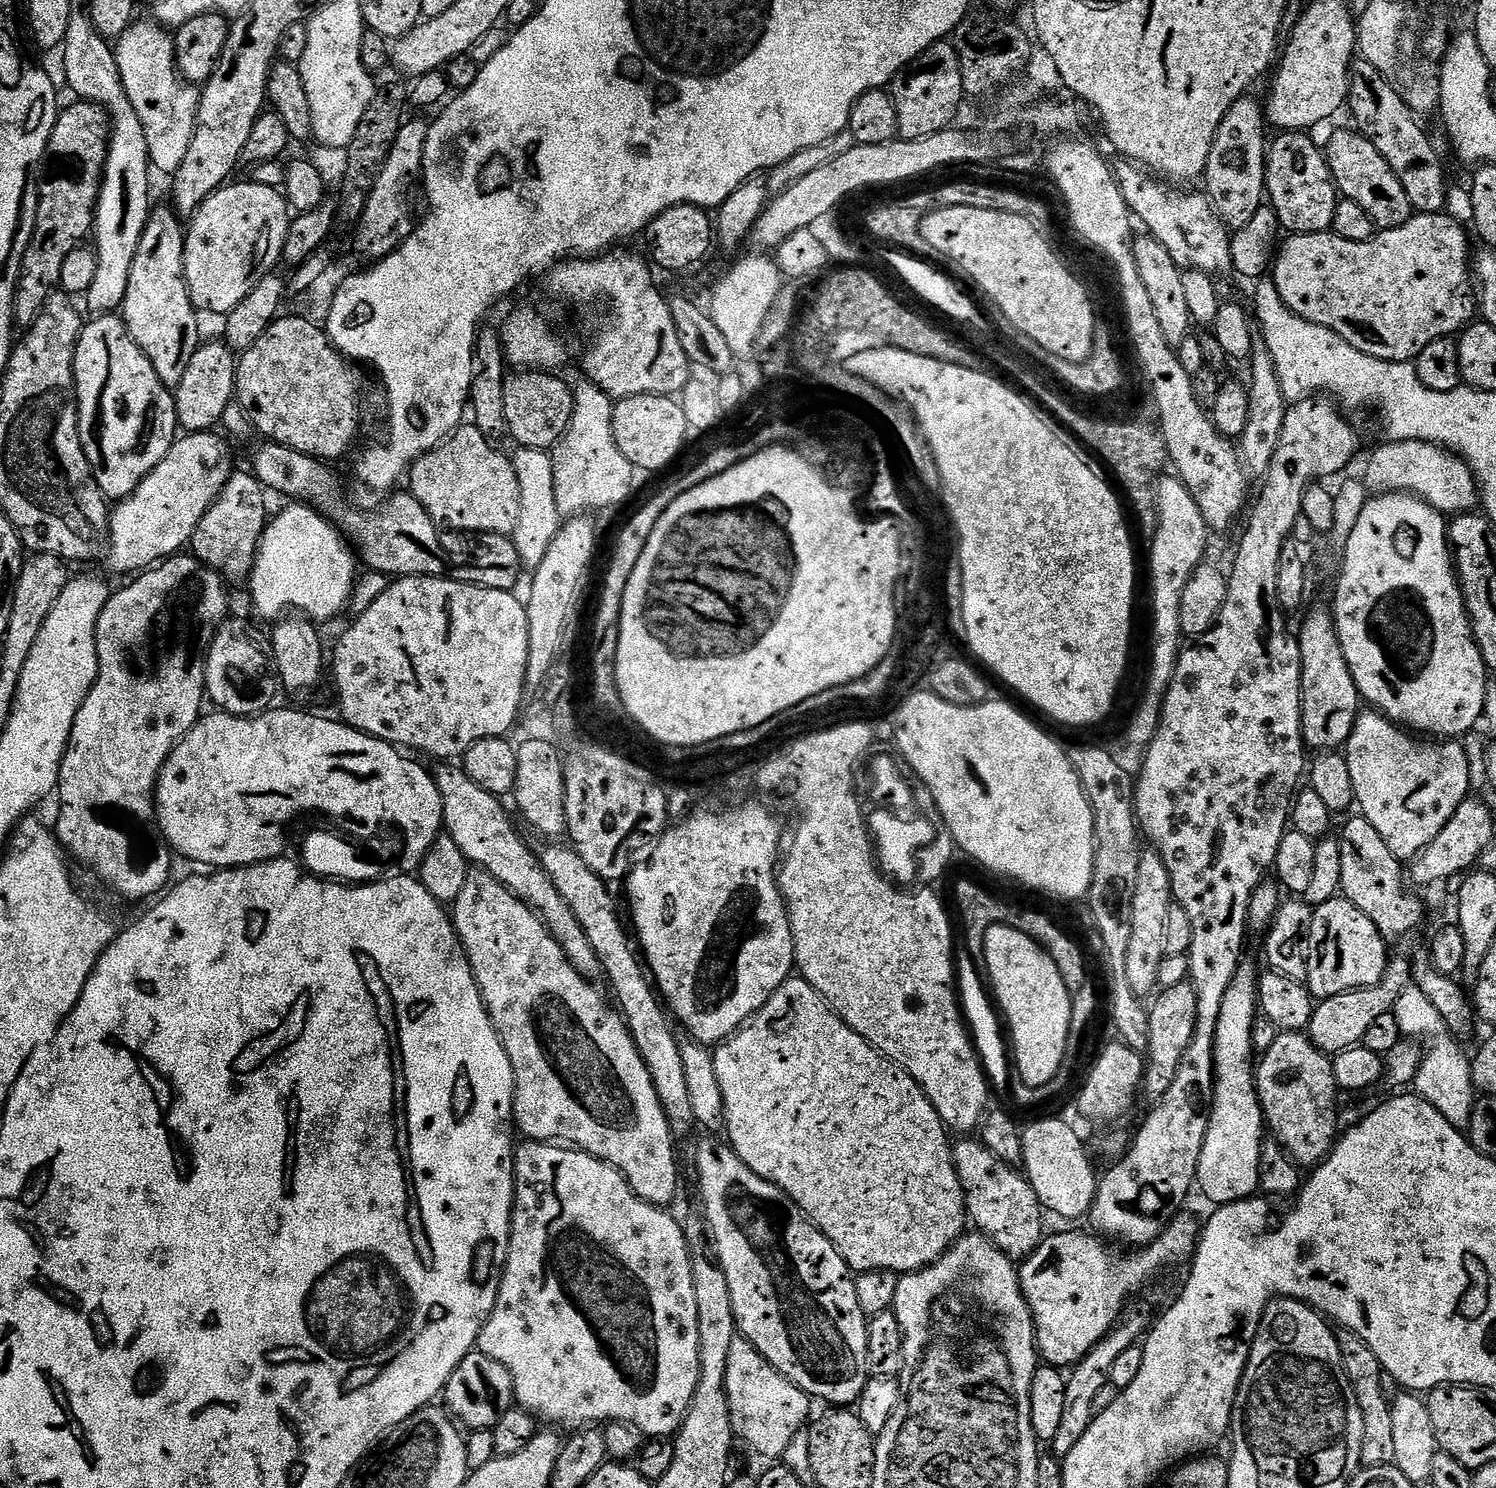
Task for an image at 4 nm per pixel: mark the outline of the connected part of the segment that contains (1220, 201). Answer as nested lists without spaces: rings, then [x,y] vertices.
[[[1245,94],[1230,106],[1216,131],[1210,146],[1203,183],[1208,183],[1206,195],[1217,215],[1229,229],[1241,228],[1254,216],[1266,200],[1266,112],[1251,94]]]

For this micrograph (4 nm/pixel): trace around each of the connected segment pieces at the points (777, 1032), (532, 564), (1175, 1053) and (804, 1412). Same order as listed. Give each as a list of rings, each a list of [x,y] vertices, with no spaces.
[[[790,978],[778,986],[766,1006],[749,1019],[738,1032],[733,1032],[727,1040],[715,1049],[718,1086],[724,1099],[724,1116],[728,1128],[727,1143],[733,1152],[764,1180],[777,1184],[782,1191],[801,1208],[812,1225],[820,1230],[828,1241],[842,1254],[853,1273],[862,1272],[916,1272],[927,1264],[935,1265],[957,1240],[965,1235],[966,1209],[964,1191],[952,1161],[953,1145],[948,1144],[949,1129],[944,1119],[928,1101],[928,1095],[905,1068],[883,1056],[870,1041],[861,1038],[856,1031],[836,1015],[823,996],[820,996],[803,978]]]
[[[517,447],[511,461],[519,484],[518,526],[512,533],[513,543],[519,550],[521,563],[535,570],[544,560],[561,525],[560,516],[554,498],[551,455],[543,449]]]
[[[1190,982],[1166,989],[1149,1009],[1148,1067],[1142,1081],[1144,1090],[1161,1098],[1176,1080],[1177,1068],[1185,1050],[1193,1040],[1197,1024],[1197,994]]]
[[[736,1338],[728,1347],[728,1360],[724,1364],[724,1390],[728,1395],[728,1410],[732,1431],[740,1436],[760,1456],[780,1456],[796,1440],[796,1435],[809,1423],[810,1397],[793,1380],[787,1380],[759,1350],[745,1338]]]

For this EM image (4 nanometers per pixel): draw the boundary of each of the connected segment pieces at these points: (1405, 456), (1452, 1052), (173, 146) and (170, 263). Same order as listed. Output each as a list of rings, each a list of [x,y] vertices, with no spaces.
[[[1422,440],[1387,441],[1372,454],[1364,475],[1366,486],[1374,492],[1405,491],[1427,501],[1446,516],[1473,511],[1480,502],[1480,488],[1472,468],[1459,455],[1432,442]]]
[[[1409,984],[1400,994],[1397,993],[1393,1001],[1394,1014],[1400,1031],[1407,1037],[1431,1038],[1427,1043],[1425,1054],[1417,1067],[1414,1085],[1415,1091],[1424,1100],[1435,1106],[1455,1128],[1467,1129],[1475,1109],[1476,1087],[1472,1080],[1472,1063],[1469,1055],[1466,1056],[1464,1047],[1457,1037],[1452,1035],[1438,1010],[1434,1009],[1430,1000],[1423,994],[1420,987]]]
[[[138,20],[133,21],[118,44],[115,43],[117,66],[127,97],[143,124],[151,165],[171,175],[185,160],[196,132],[201,91],[193,83],[180,82],[175,37],[171,31],[164,30],[159,21]]]
[[[168,206],[156,208],[148,219],[140,248],[130,270],[129,285],[122,305],[122,319],[134,343],[153,363],[158,378],[171,390],[175,390],[186,368],[202,345],[200,324],[196,321],[198,309],[188,293],[184,279],[184,238],[181,221]]]

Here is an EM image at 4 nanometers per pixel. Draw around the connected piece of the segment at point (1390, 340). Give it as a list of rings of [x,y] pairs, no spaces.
[[[1435,212],[1413,215],[1412,219],[1407,220],[1402,226],[1385,228],[1367,242],[1350,242],[1346,238],[1333,234],[1331,231],[1302,232],[1289,235],[1287,237],[1288,241],[1285,244],[1283,241],[1279,245],[1274,257],[1274,263],[1270,269],[1270,280],[1276,284],[1285,306],[1291,309],[1294,314],[1301,316],[1306,322],[1336,331],[1347,344],[1354,346],[1354,350],[1379,360],[1391,360],[1393,364],[1415,361],[1417,356],[1422,354],[1422,350],[1426,349],[1426,346],[1430,345],[1430,343],[1444,337],[1451,337],[1453,334],[1459,333],[1465,326],[1473,323],[1478,312],[1478,300],[1475,295],[1472,297],[1472,284],[1468,281],[1468,270],[1470,274],[1468,236],[1464,233],[1464,228],[1458,221],[1451,220],[1446,215]]]

